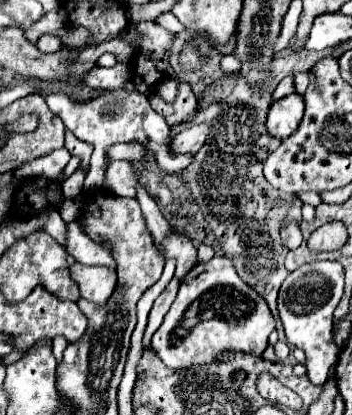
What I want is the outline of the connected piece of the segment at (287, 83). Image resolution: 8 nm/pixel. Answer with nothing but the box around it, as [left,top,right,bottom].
[271,75,293,101]

